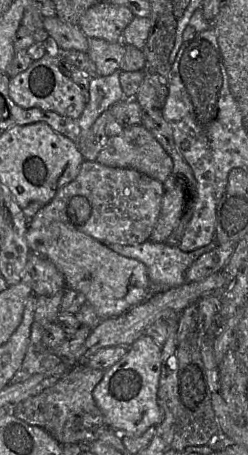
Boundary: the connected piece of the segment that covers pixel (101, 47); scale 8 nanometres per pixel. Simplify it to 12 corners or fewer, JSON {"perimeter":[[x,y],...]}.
{"perimeter":[[88,38],[87,55],[97,76],[120,69],[122,41]]}

